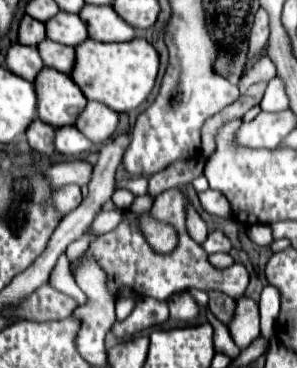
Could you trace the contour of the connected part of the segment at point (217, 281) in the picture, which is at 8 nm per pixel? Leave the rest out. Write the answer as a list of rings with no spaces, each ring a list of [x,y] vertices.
[[[168,189],[154,199],[154,205],[152,205],[152,211],[150,211],[150,215],[156,221],[172,225],[178,233],[178,245],[170,253],[158,253],[146,241],[146,237],[144,237],[144,233],[138,225],[142,213],[124,211],[124,219],[120,221],[120,225],[116,229],[112,229],[110,233],[96,239],[96,243],[92,245],[92,255],[106,269],[112,295],[118,295],[122,289],[132,289],[138,295],[148,295],[148,297],[154,297],[154,299],[160,299],[160,301],[166,301],[174,293],[182,293],[182,291],[188,291],[188,289],[220,291],[220,293],[224,293],[232,299],[240,299],[240,297],[246,295],[246,287],[250,283],[250,273],[246,271],[246,267],[240,265],[240,263],[234,263],[226,269],[212,267],[208,263],[204,249],[194,239],[190,239],[190,235],[186,233],[184,207],[186,207],[186,199],[184,199],[182,191],[180,189]]]

